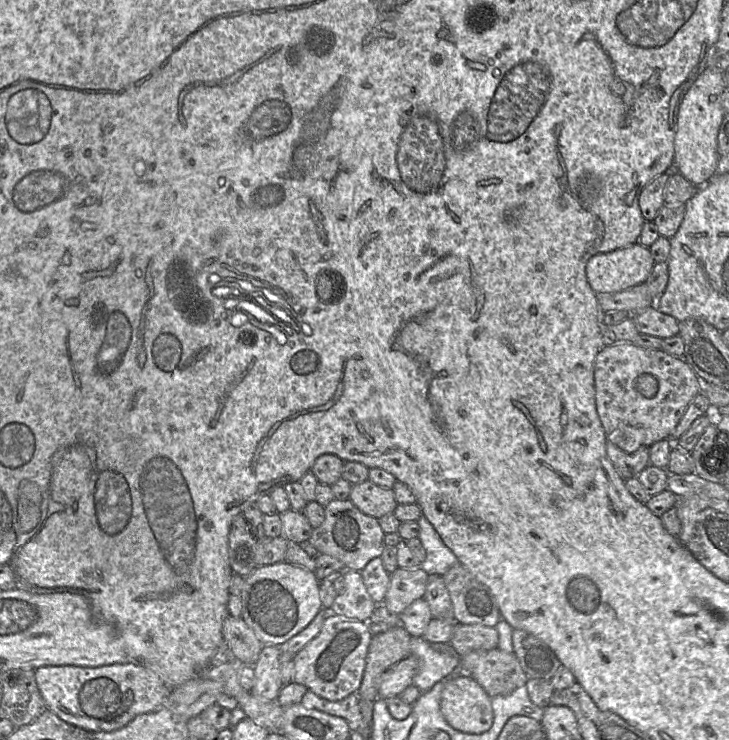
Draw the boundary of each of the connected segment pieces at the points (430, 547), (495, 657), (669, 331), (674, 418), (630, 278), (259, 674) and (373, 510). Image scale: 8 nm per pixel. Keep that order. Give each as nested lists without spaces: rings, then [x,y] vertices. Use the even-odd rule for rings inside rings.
[[[423,514],[417,521],[420,532],[418,538],[426,551],[426,558],[420,567],[428,574],[445,574],[459,563],[453,552],[443,543],[441,537]]]
[[[499,648],[475,650],[460,657],[459,671],[453,675],[466,675],[474,679],[489,697],[508,695],[516,688],[526,685],[528,680],[520,663],[513,653],[506,653]]]
[[[656,305],[647,307],[633,316],[636,328],[641,334],[666,339],[679,334],[679,322],[670,315],[662,313]]]
[[[634,343],[602,346],[594,360],[593,380],[596,412],[606,434],[606,439],[609,441],[609,435],[616,429],[620,430],[617,434],[618,437],[632,438],[632,432],[630,430],[624,431],[623,427],[641,428],[645,432],[643,445],[648,448],[656,442],[670,439],[680,419],[697,394],[700,393],[701,388],[701,380],[685,359],[671,356],[663,350],[642,348]],[[643,373],[651,374],[658,382],[658,391],[652,398],[642,396],[635,389],[634,382]]]
[[[637,242],[593,255],[586,263],[586,278],[596,294],[619,292],[644,283],[654,264],[649,248]]]
[[[264,645],[258,660],[253,665],[255,680],[251,693],[257,697],[277,701],[284,683],[281,678],[278,646]]]
[[[368,479],[352,485],[349,500],[361,512],[377,520],[393,513],[398,504],[392,488],[383,488]]]

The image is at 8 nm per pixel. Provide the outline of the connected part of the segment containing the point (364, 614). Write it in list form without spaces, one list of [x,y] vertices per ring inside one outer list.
[[[344,568],[342,574],[343,591],[336,596],[329,611],[367,623],[378,604],[369,595],[359,571]]]

